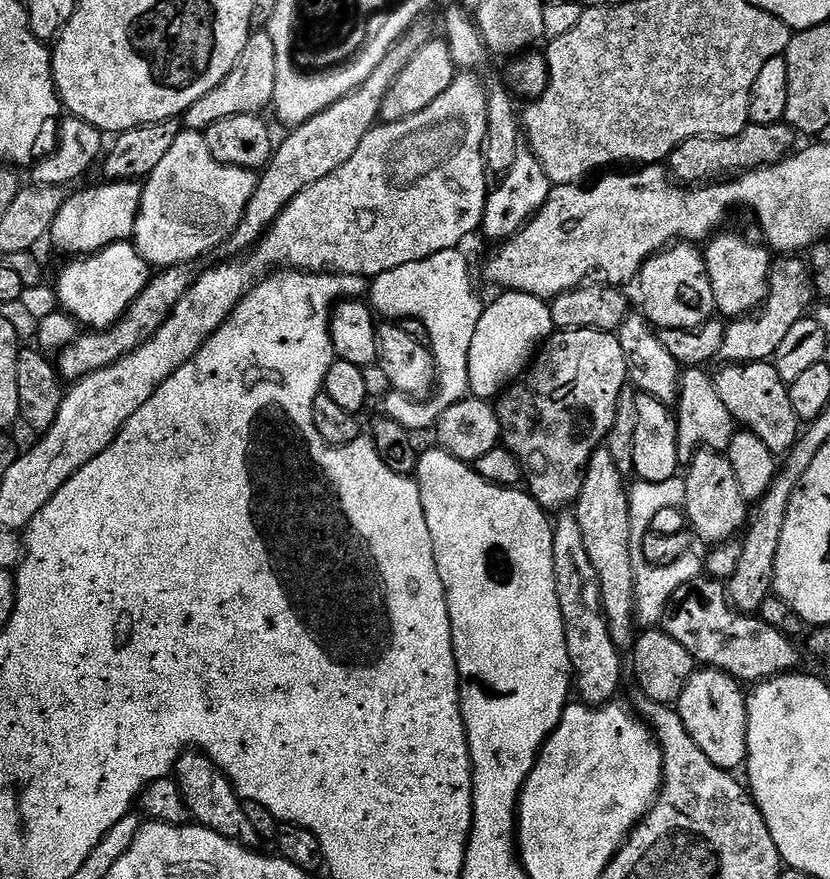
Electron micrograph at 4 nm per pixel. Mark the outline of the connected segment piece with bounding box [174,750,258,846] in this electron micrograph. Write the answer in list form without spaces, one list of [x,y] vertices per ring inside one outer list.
[[[195,750],[185,751],[176,763],[174,779],[188,807],[189,817],[199,827],[214,830],[228,840],[235,840],[245,846],[257,843],[258,837],[254,826],[250,826],[250,818],[246,818],[244,804],[236,795],[236,790],[228,777],[209,756]]]

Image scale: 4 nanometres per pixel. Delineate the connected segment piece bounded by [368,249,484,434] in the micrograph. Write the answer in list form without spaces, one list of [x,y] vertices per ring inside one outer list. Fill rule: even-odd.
[[[461,249],[439,251],[430,258],[406,263],[373,277],[368,288],[369,305],[379,317],[386,320],[420,321],[430,334],[429,347],[436,364],[435,394],[428,399],[411,402],[393,390],[380,404],[384,408],[383,415],[398,422],[410,434],[426,429],[429,431],[450,406],[469,395],[470,347],[474,342],[478,322],[481,321],[484,302],[476,294],[468,260],[462,253]]]

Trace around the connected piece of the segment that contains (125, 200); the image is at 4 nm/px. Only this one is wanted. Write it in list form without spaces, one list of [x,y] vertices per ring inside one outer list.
[[[131,180],[99,182],[93,188],[84,188],[65,199],[62,210],[52,219],[50,241],[68,258],[83,258],[100,252],[111,244],[132,240],[138,210],[142,202],[143,187]]]

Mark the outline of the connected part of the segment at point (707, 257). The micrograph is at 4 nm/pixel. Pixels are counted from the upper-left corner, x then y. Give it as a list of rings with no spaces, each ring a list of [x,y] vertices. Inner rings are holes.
[[[727,232],[713,235],[707,241],[703,249],[704,261],[710,286],[714,290],[717,313],[724,318],[739,318],[757,311],[763,305],[768,296],[768,275],[772,273],[774,260],[763,243],[751,244],[744,236]]]

